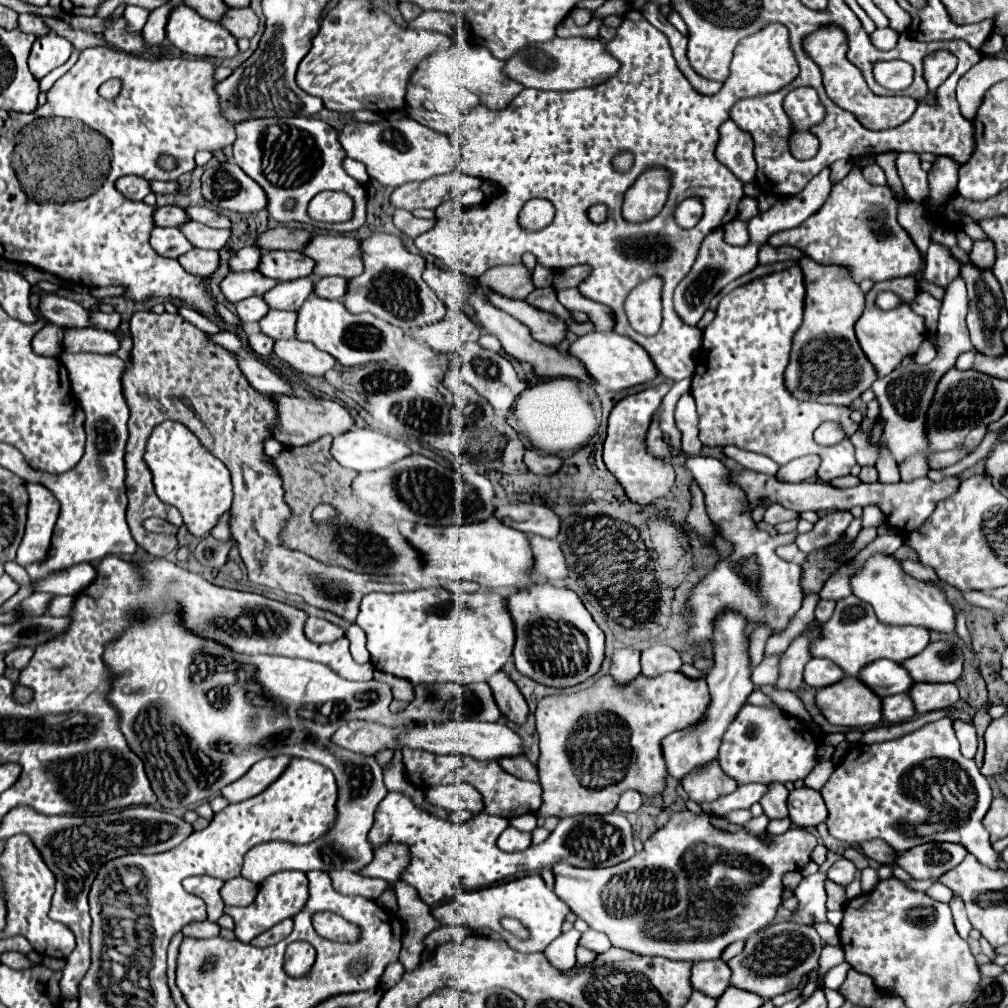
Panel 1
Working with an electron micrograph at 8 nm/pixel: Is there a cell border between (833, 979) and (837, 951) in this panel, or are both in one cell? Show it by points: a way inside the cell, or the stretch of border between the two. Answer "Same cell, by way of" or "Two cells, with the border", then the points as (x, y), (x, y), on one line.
Two cells, with the border (824, 988), (823, 979), (827, 972), (831, 968), (840, 965), (845, 961)

